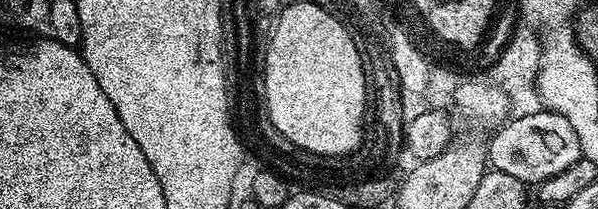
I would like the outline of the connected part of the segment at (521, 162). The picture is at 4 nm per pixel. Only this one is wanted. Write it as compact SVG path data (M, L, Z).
M537 110L527 116L515 115L507 119L491 135L488 145L488 164L491 169L504 171L518 178L525 186L543 184L548 178L568 170L572 162L582 159L580 141L576 138L576 130L568 126L560 114Z

